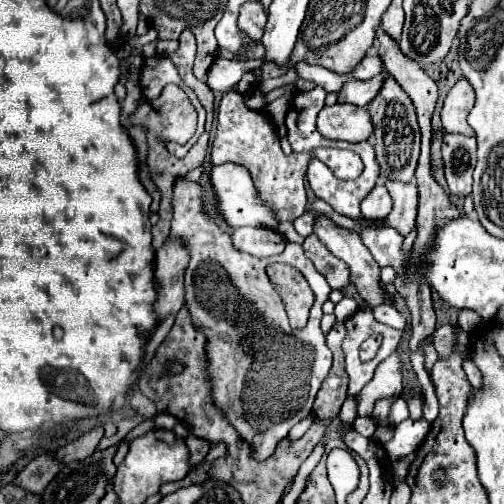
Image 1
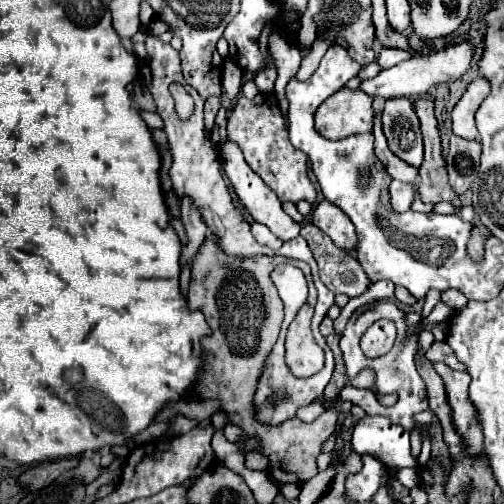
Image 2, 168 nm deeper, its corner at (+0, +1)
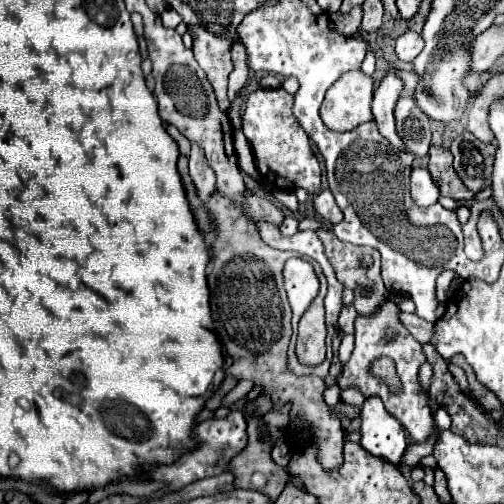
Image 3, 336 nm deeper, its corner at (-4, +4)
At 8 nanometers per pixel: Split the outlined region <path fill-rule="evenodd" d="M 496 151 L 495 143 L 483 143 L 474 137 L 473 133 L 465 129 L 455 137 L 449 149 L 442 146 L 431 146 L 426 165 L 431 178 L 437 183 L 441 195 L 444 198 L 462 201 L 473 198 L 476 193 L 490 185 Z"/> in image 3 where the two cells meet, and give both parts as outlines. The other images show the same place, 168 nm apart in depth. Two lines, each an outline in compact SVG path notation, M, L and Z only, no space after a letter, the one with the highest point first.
M465 129L455 137L450 151L455 172L467 189L476 194L490 185L497 151L495 143L483 143Z
M431 146L426 161L429 174L437 183L444 198L453 198L459 201L471 199L475 193L467 189L467 186L457 176L452 164L453 159L450 148Z

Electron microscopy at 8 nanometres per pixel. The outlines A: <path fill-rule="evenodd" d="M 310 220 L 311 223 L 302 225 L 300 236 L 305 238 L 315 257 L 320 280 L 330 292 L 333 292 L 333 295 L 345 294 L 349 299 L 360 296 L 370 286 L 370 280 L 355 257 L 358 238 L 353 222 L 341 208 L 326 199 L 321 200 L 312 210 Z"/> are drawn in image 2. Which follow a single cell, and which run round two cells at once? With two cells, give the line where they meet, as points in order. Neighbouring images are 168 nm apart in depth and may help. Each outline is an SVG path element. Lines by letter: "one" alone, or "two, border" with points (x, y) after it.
A: two, border (311, 223), (318, 227), (336, 247), (341, 247), (354, 254)

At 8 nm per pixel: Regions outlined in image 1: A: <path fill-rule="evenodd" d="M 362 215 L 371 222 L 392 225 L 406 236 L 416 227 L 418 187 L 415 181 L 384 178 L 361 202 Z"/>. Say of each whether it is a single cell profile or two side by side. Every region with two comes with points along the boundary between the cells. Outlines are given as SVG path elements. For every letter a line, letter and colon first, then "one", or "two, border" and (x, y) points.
A: two, border (383, 179), (383, 183), (392, 198), (392, 209), (386, 216), (376, 222)

